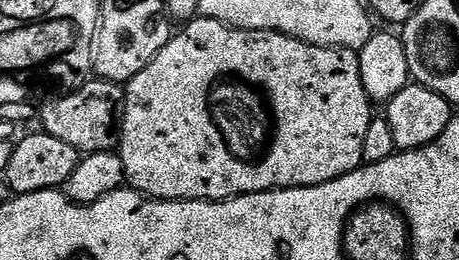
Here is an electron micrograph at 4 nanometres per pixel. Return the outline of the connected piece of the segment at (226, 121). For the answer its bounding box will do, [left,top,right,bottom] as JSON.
[119,16,375,202]

